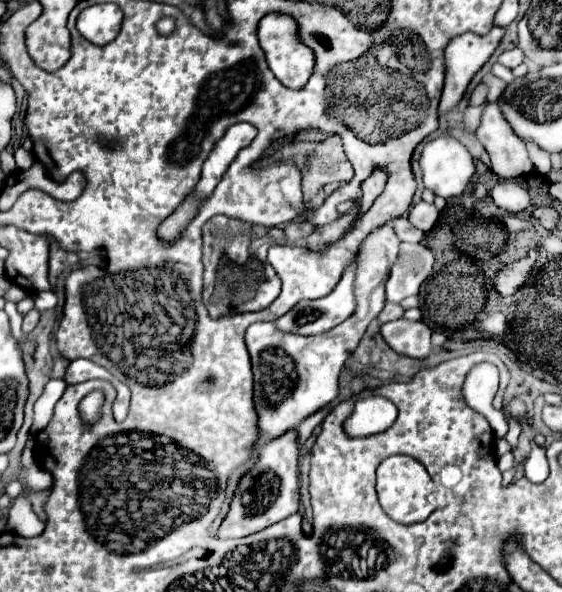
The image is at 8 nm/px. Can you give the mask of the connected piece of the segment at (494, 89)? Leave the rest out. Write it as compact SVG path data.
M485 75L485 79L483 79L487 85L489 85L489 103L497 103L499 99L497 97L501 97L503 95L503 91L505 91L505 87L507 87L507 83L505 81L501 81L501 79L497 79L495 75Z

